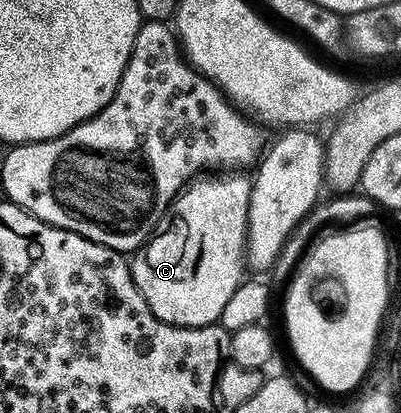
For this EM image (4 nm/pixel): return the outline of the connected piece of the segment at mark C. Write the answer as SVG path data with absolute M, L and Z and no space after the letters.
M219 175L216 181L200 180L188 184L171 202L169 216L162 228L142 249L136 249L130 258L131 277L145 303L149 303L151 314L157 319L170 325L187 325L191 329L199 325L214 325L221 311L225 311L225 303L229 303L233 291L237 291L239 284L245 280L243 269L247 255L247 220L252 178L243 176L247 175Z

